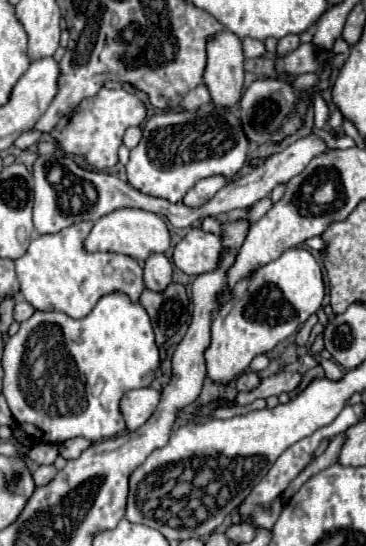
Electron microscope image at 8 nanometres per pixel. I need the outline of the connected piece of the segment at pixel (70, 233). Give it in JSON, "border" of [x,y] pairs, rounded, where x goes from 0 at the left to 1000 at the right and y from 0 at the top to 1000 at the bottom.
{"border":[[[246,405],[208,408],[148,430],[104,430],[82,441],[66,471],[44,474],[44,504],[60,544],[104,570],[175,570],[197,584],[224,584],[251,570],[273,544],[328,533],[372,555],[399,529],[388,515],[388,489],[372,474],[322,463],[240,463],[213,452],[213,430],[240,430]]]}

